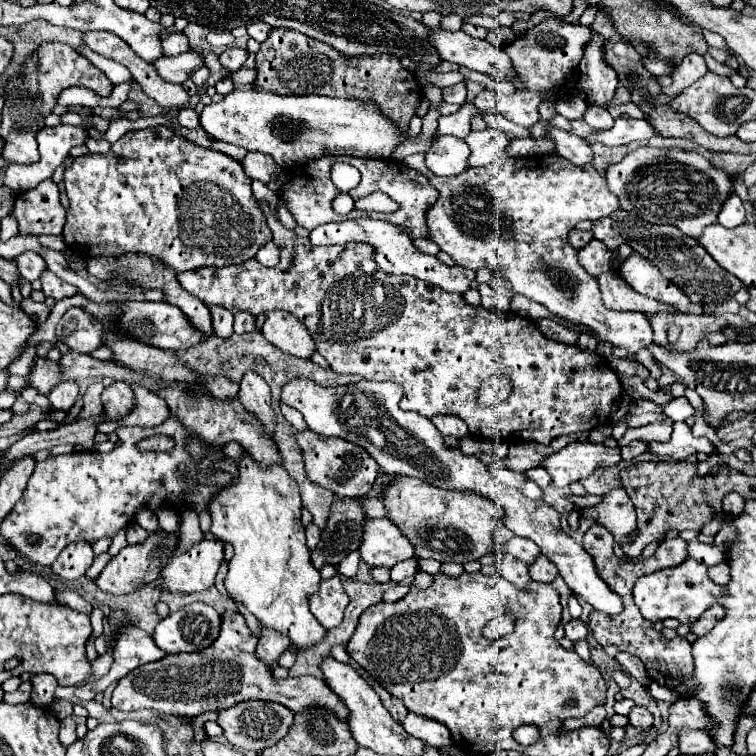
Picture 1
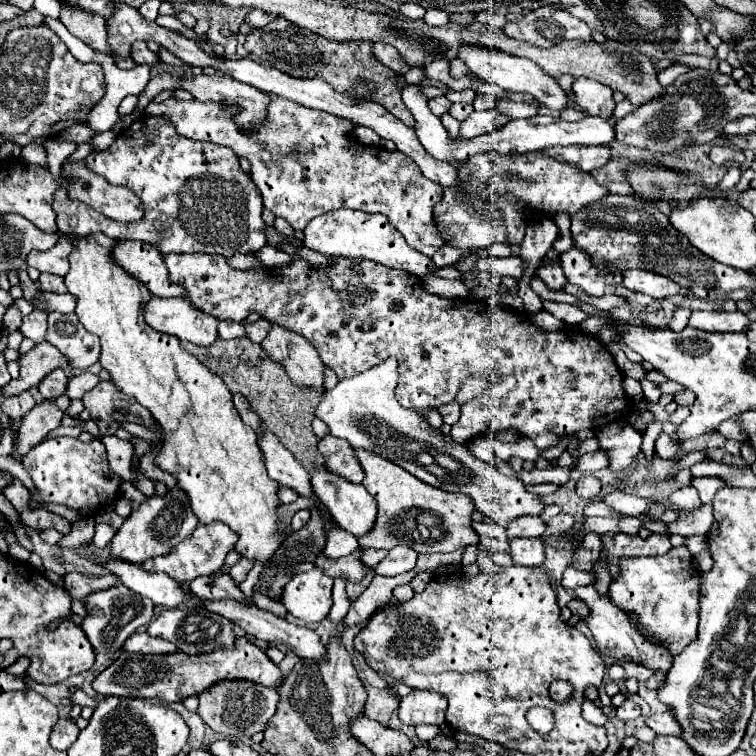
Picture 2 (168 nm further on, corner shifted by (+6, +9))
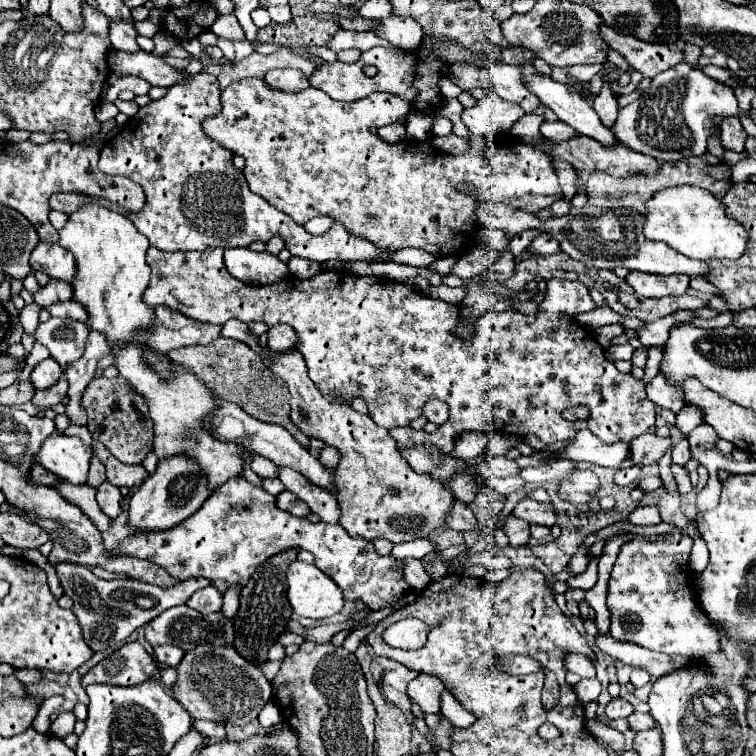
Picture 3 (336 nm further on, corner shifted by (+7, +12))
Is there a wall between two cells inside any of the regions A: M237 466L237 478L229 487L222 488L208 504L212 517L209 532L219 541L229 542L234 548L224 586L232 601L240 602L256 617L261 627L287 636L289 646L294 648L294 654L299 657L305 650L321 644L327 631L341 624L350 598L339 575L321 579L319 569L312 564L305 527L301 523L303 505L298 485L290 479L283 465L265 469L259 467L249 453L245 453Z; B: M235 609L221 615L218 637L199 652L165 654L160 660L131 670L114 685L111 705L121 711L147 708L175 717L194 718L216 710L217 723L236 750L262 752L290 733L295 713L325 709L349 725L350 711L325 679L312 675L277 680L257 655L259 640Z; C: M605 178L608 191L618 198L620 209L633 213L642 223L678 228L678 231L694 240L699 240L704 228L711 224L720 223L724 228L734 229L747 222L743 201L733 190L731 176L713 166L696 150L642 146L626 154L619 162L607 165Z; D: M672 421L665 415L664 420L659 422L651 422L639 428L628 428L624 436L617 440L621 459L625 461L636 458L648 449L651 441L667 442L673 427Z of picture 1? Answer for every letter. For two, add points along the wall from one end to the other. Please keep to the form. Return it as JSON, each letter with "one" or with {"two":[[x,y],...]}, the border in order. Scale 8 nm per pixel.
{"A":{"two":[[321,579],[319,587],[309,597],[308,606],[309,611],[326,631]]},"B":{"two":[[218,712],[241,701],[261,699],[281,703],[294,713]]},"C":{"two":[[734,192],[721,206],[720,212],[717,215],[717,222]]},"D":{"two":[[650,441],[646,437],[638,437],[620,447]]}}

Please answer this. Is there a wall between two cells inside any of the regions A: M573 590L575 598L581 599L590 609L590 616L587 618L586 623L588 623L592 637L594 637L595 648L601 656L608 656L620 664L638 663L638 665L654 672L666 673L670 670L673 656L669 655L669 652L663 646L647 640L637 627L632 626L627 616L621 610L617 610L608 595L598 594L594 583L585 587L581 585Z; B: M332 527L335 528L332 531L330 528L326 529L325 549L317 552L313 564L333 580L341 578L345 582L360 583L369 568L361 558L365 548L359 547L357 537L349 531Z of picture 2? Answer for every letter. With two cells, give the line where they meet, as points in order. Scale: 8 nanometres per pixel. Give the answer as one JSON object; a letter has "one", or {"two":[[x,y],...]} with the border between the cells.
{"A":"one","B":{"two":[[358,547],[348,554],[337,558],[329,558],[324,553],[324,550]]}}

